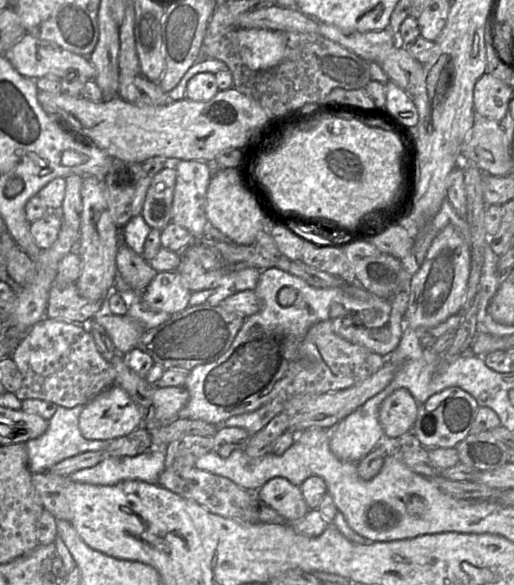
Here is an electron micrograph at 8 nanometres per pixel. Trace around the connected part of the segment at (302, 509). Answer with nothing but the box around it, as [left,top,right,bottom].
[256,478,310,523]

